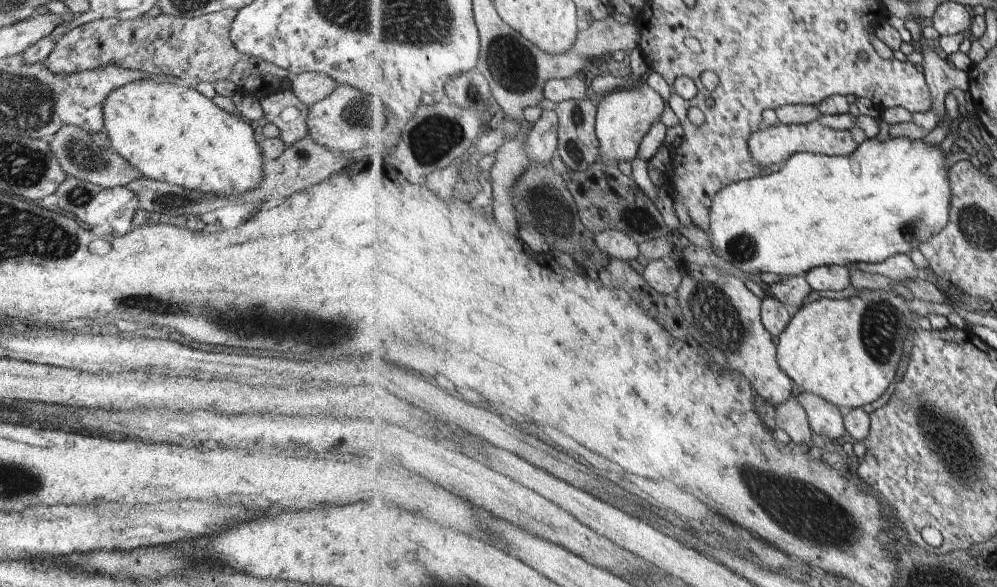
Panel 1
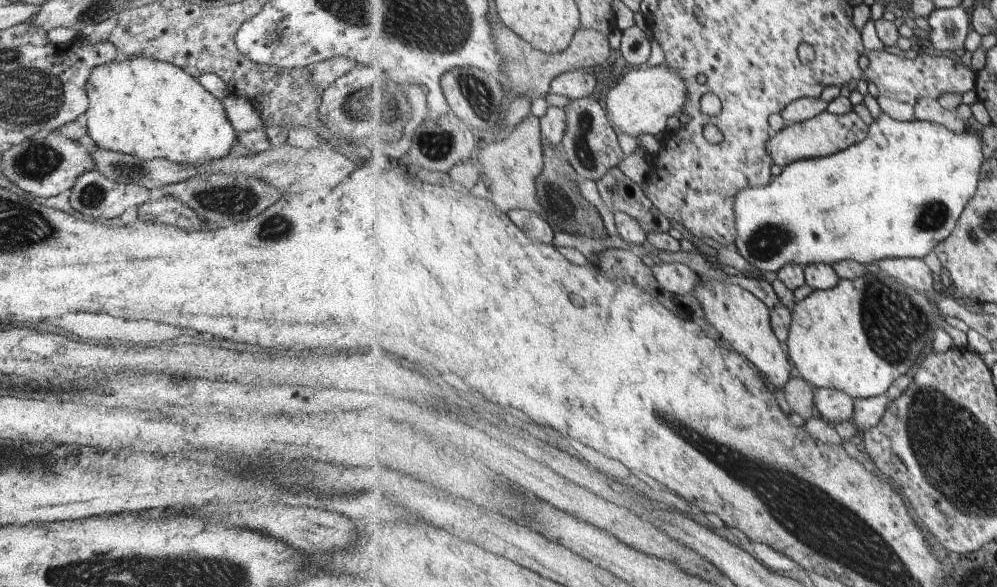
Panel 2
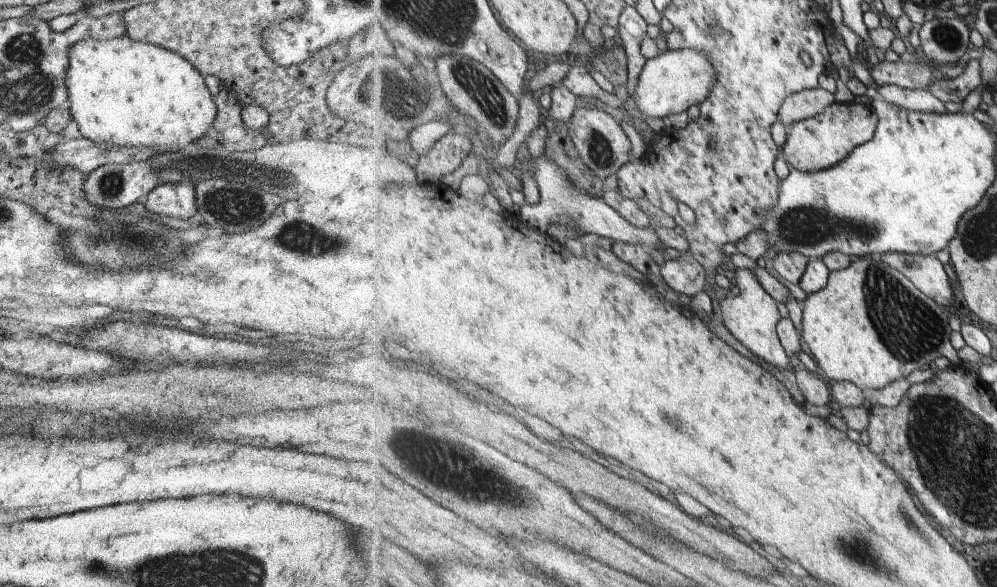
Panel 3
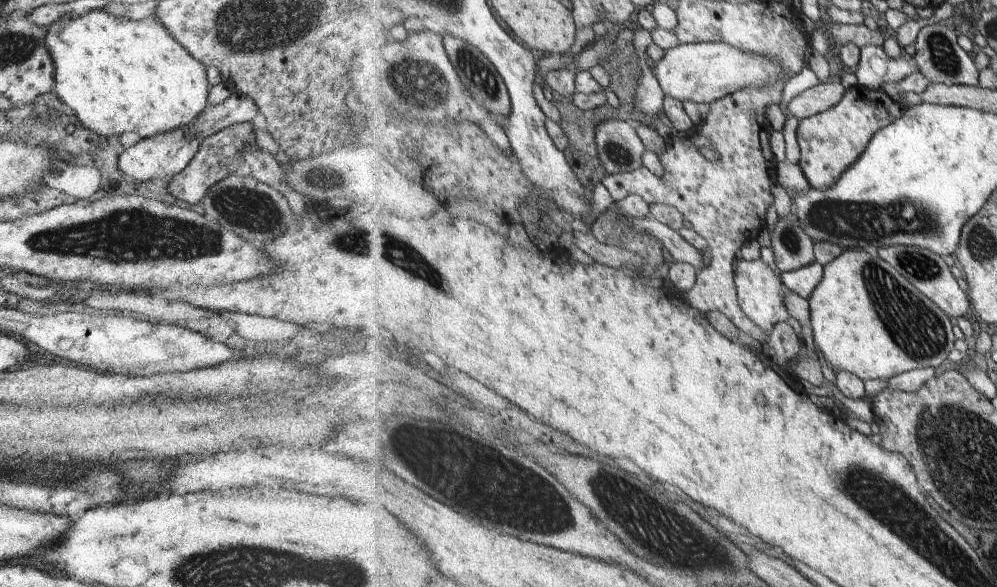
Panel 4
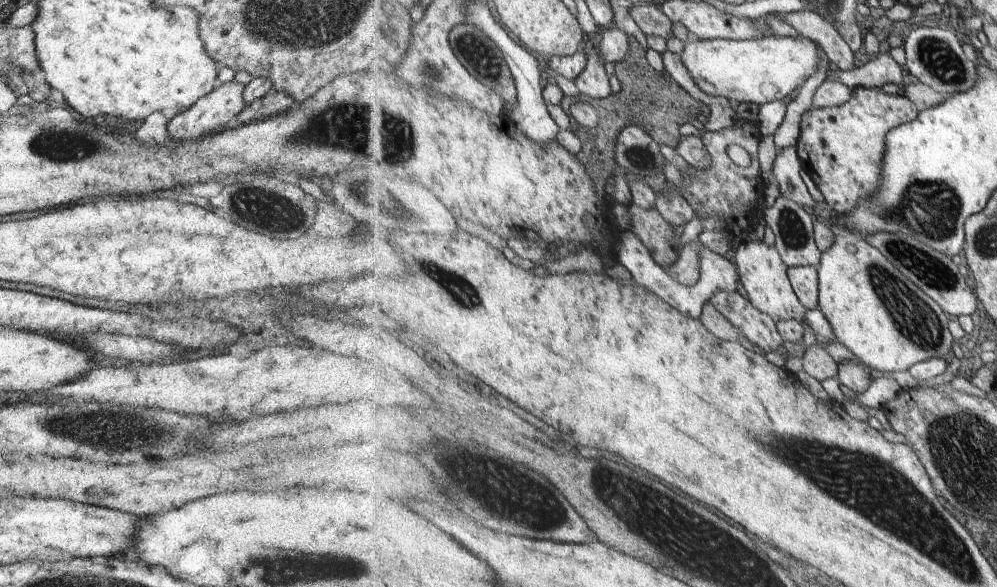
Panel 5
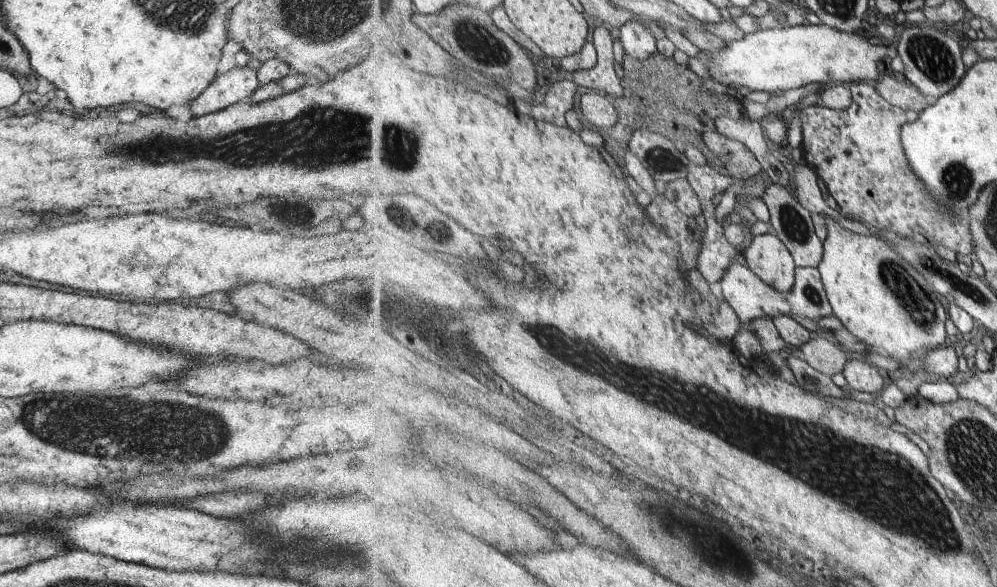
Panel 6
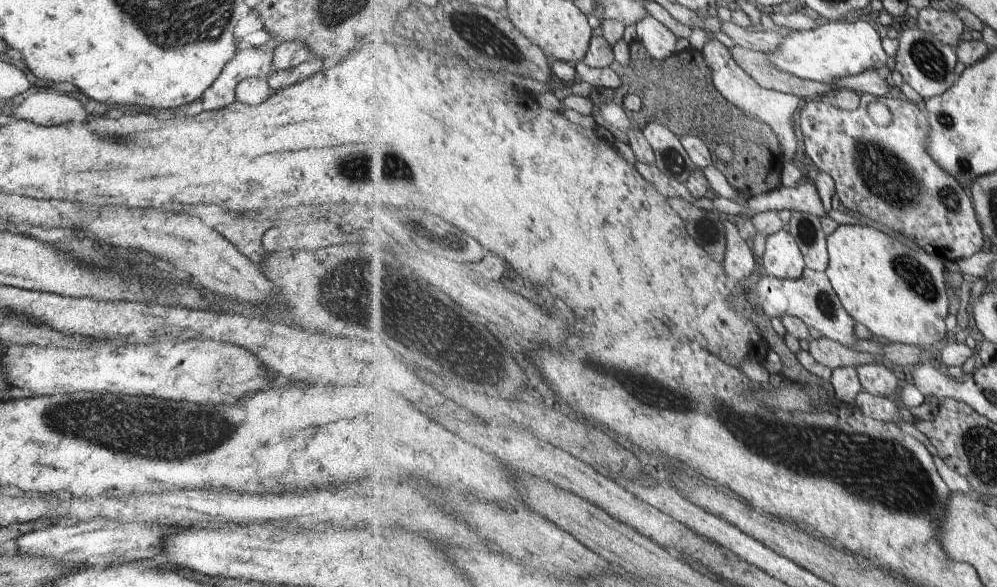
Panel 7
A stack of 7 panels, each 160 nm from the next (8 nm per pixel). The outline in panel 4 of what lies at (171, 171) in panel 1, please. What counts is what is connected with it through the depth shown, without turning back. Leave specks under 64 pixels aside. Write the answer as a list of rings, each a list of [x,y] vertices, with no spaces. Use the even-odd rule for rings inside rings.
[[[94,8],[80,14],[76,17],[61,17],[46,26],[43,44],[47,47],[47,52],[52,60],[53,67],[53,84],[52,92],[58,97],[63,106],[69,106],[73,110],[75,118],[79,124],[83,125],[95,134],[101,135],[103,138],[108,136],[117,136],[123,132],[136,132],[141,136],[152,137],[154,134],[167,132],[168,130],[183,127],[191,124],[191,120],[196,118],[199,112],[207,108],[207,80],[205,79],[206,68],[198,60],[195,60],[187,49],[184,49],[174,38],[173,35],[162,25],[162,22],[153,15],[149,15],[144,19],[130,19],[120,17],[104,11],[101,8]]]

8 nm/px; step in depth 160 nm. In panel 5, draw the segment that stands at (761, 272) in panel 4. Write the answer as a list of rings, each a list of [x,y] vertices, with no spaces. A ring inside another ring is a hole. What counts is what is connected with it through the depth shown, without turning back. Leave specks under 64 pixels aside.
[[[763,239],[741,241],[737,246],[736,267],[740,272],[740,280],[748,298],[760,311],[771,315],[777,321],[795,319],[803,322],[805,320],[808,308],[799,300],[790,281],[789,266],[775,244],[769,246],[763,242]]]

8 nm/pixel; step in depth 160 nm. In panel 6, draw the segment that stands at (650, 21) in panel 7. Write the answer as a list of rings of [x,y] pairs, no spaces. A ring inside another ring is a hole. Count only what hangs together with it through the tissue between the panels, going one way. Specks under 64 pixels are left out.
[[[629,22],[620,28],[619,42],[623,46],[625,54],[633,59],[645,60],[659,52],[657,48],[657,34],[653,34],[645,24],[641,22]]]

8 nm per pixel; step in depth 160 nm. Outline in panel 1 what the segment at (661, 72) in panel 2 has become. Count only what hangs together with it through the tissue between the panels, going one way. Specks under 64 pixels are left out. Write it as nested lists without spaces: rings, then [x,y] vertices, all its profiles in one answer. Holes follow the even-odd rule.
[[[644,76],[638,79],[638,85],[633,87],[616,88],[605,92],[598,102],[598,115],[596,129],[602,142],[602,158],[606,160],[627,160],[631,162],[637,158],[639,146],[656,122],[661,120],[661,114],[665,110],[663,96],[653,90],[644,80]]]

